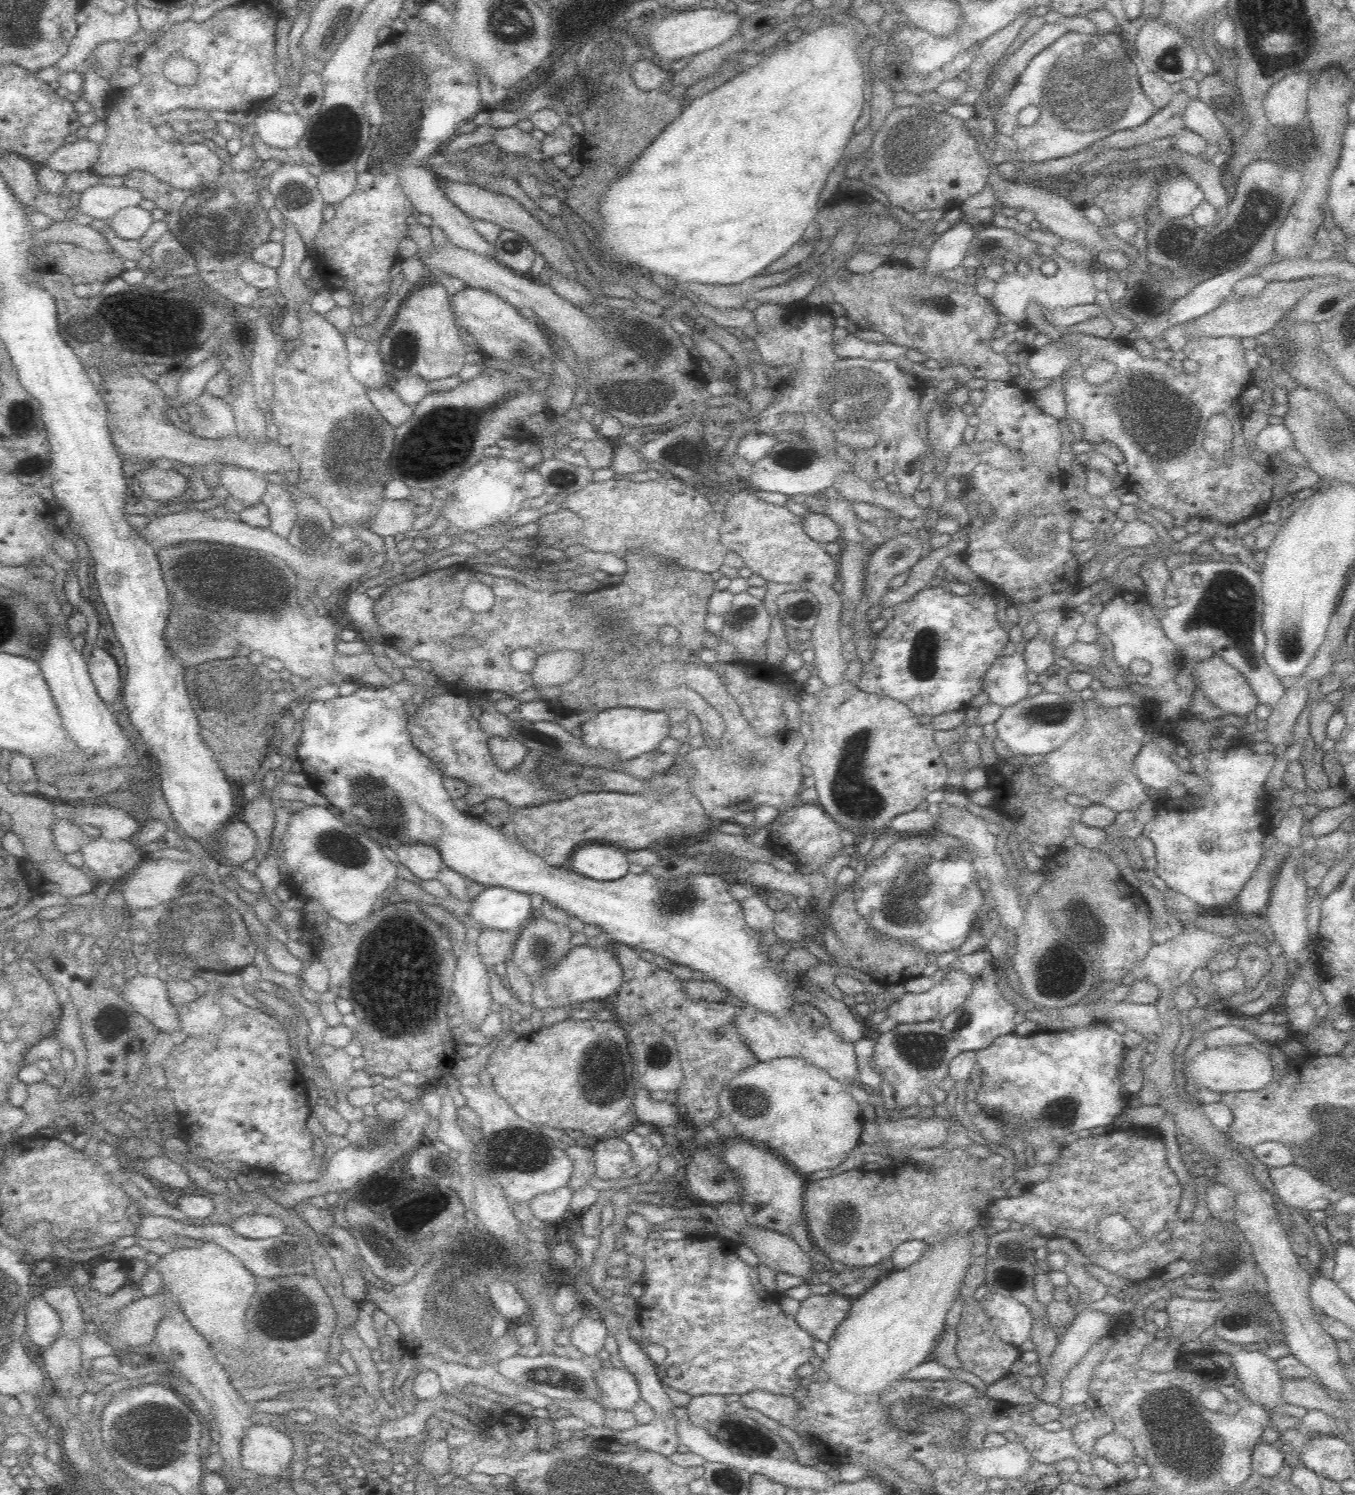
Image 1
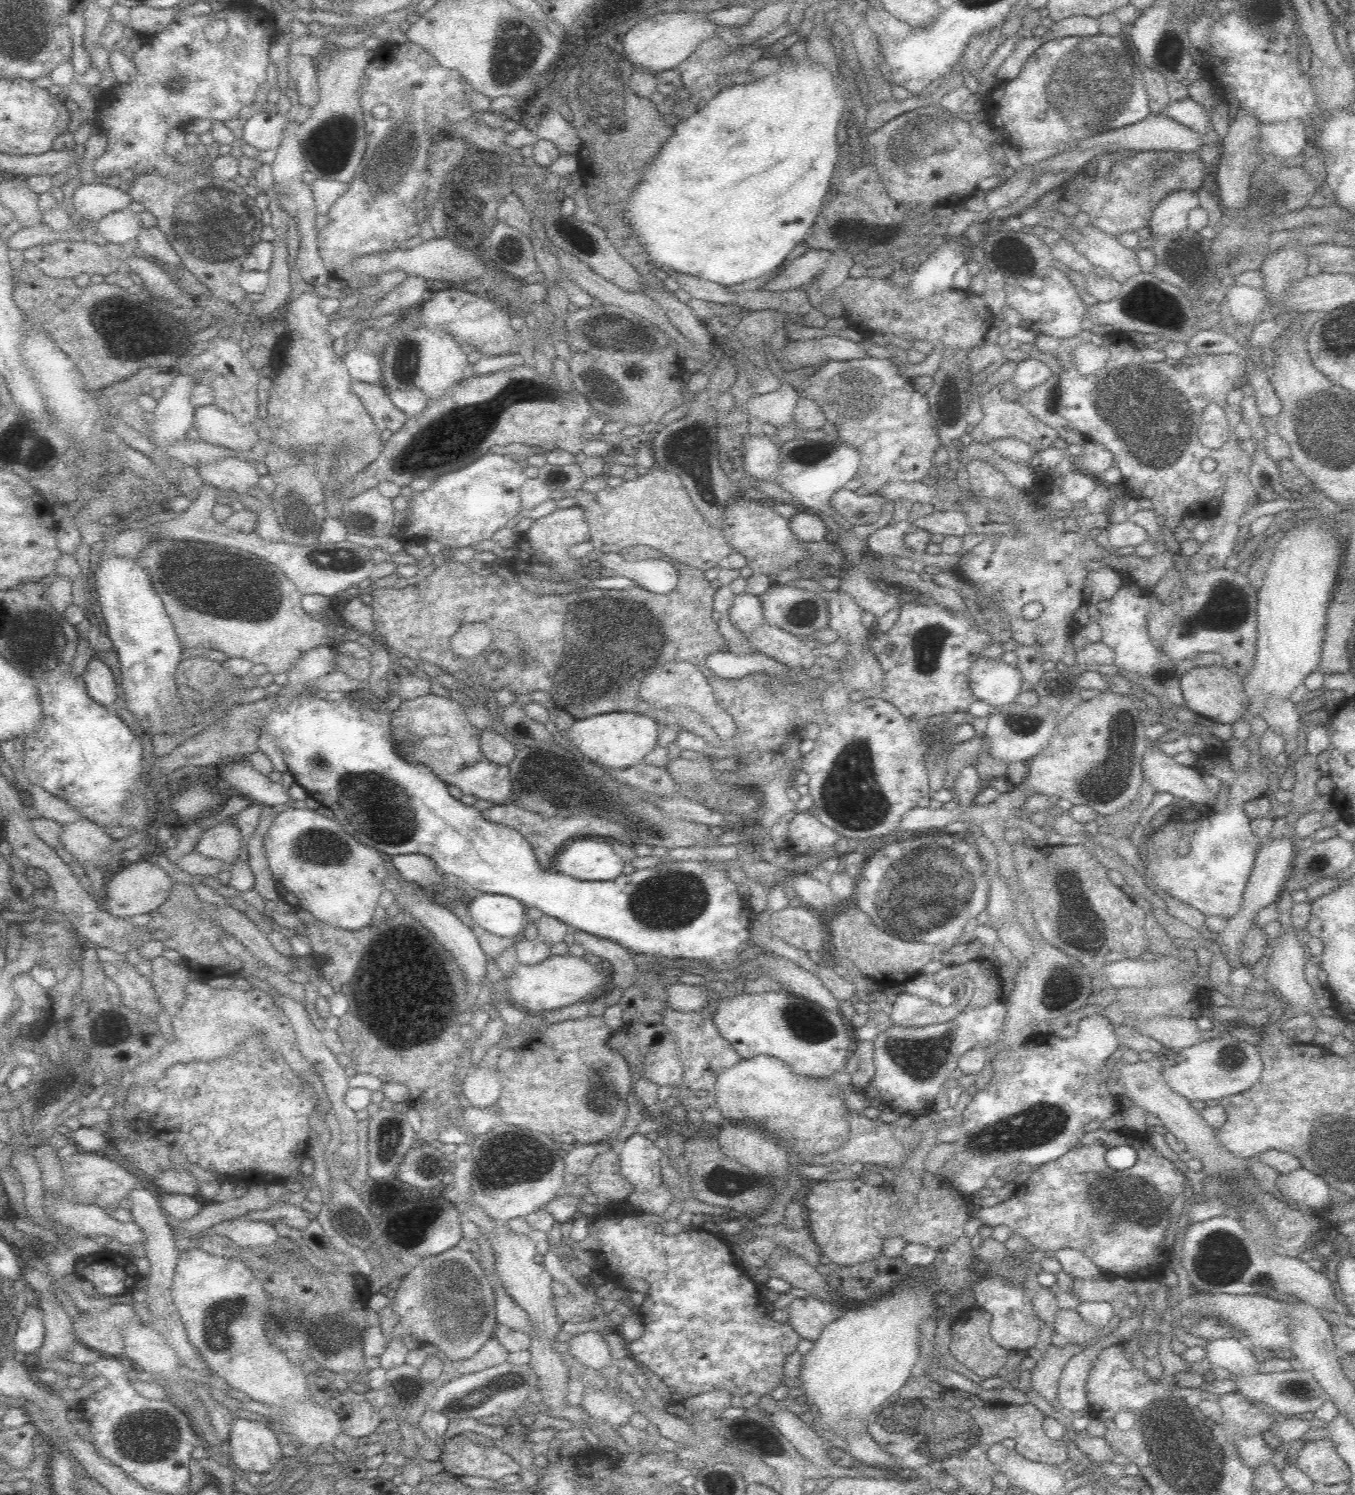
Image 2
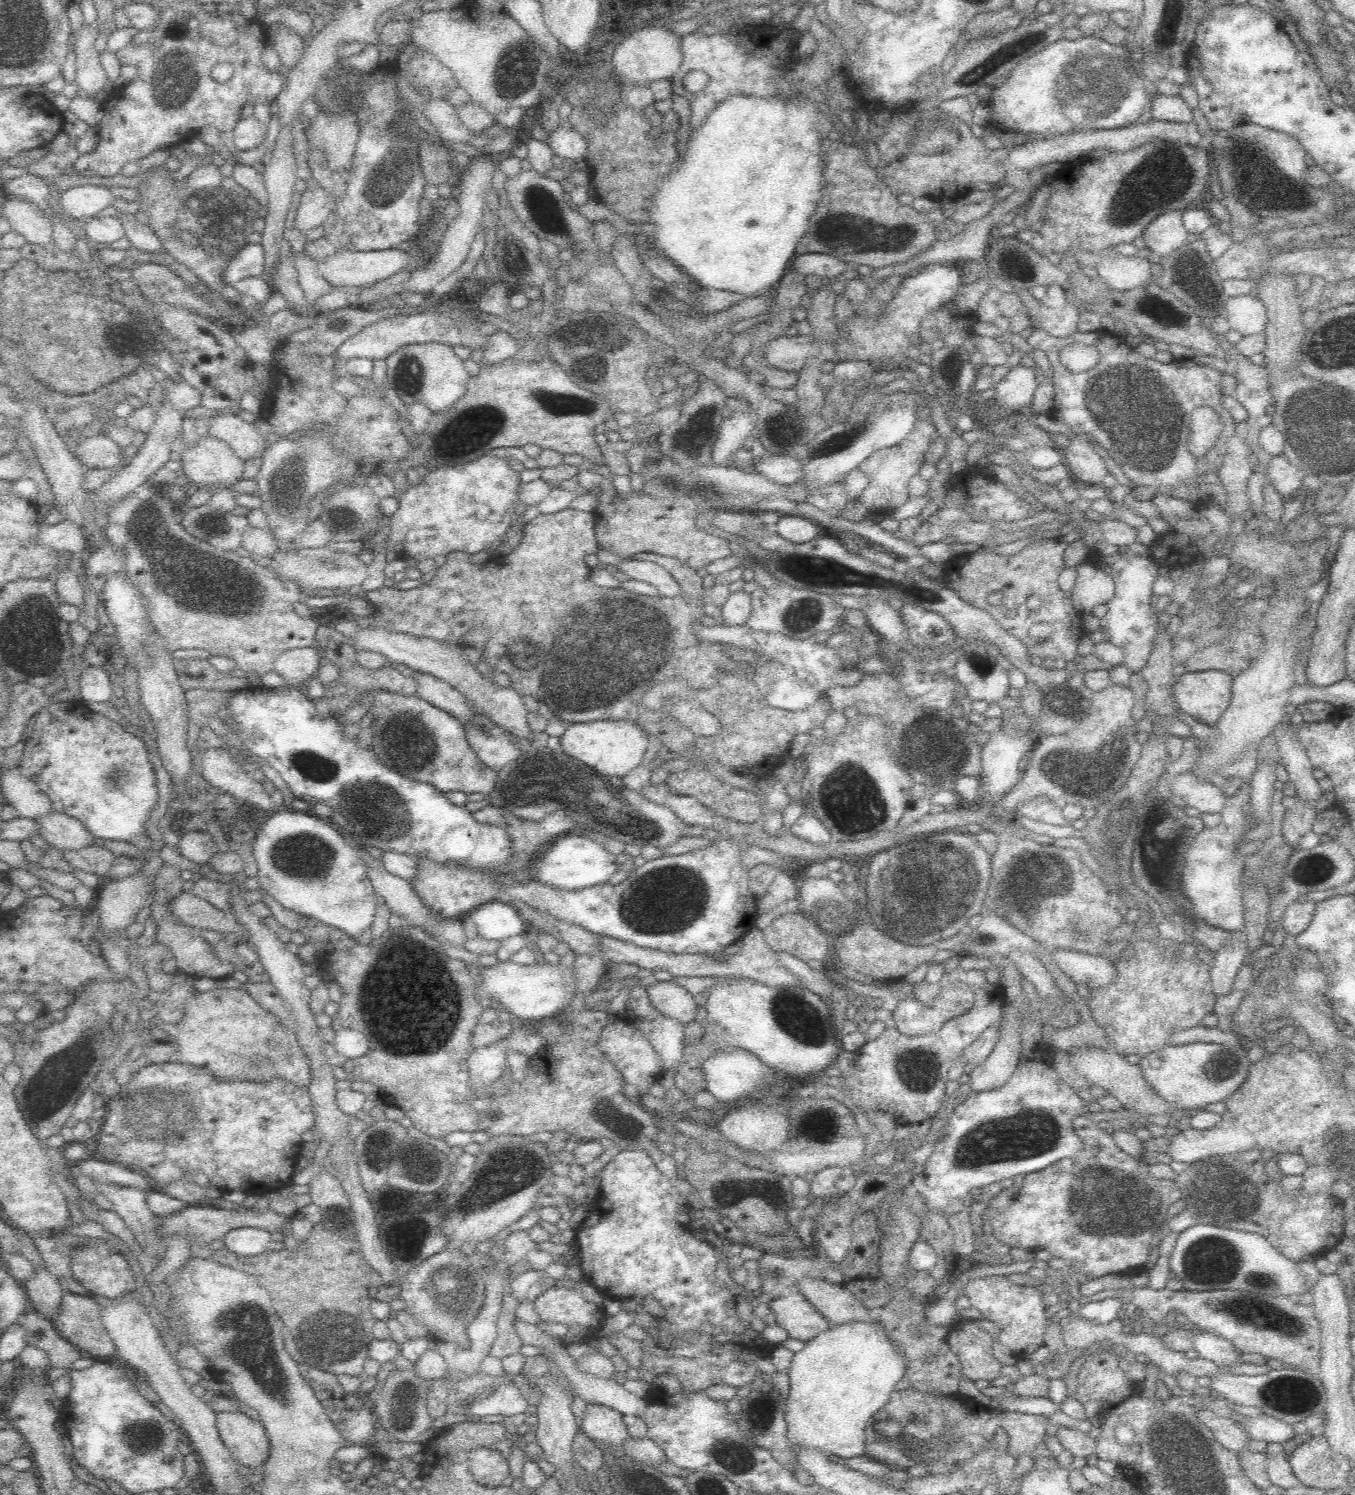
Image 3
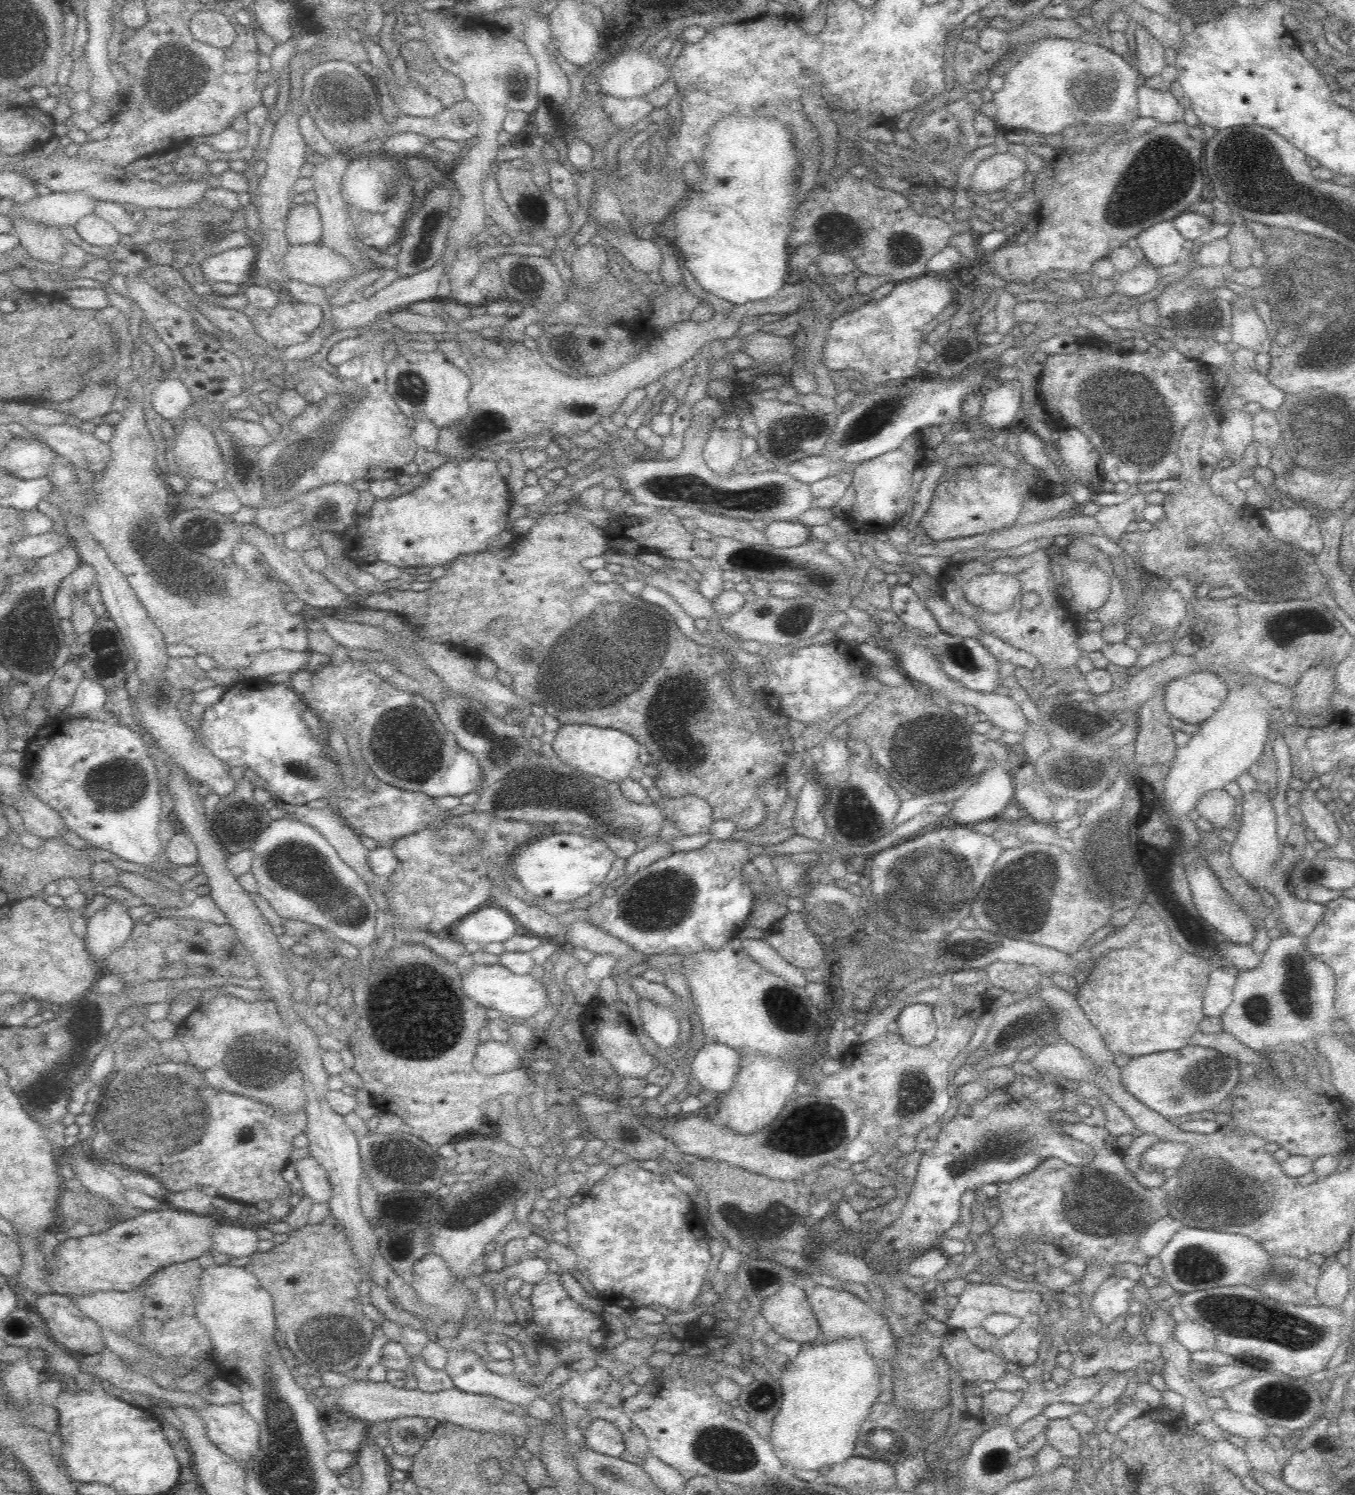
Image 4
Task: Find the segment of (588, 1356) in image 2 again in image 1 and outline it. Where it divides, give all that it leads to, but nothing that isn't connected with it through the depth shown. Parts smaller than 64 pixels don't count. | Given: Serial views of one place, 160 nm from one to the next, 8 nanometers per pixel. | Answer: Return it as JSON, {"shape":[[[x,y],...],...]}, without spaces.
{"shape":[[[582,1304],[583,1317],[570,1327],[571,1344],[576,1346],[582,1356],[598,1356],[600,1350],[605,1346],[607,1329],[603,1318],[592,1317],[589,1305]]]}

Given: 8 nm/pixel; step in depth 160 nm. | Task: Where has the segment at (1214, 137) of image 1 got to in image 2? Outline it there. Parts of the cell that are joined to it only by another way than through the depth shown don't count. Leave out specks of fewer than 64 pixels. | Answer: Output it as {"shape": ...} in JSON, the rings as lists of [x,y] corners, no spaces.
{"shape":[[[1190,98],[1171,103],[1164,111],[1167,118],[1182,124],[1203,137],[1210,129],[1210,114]]]}

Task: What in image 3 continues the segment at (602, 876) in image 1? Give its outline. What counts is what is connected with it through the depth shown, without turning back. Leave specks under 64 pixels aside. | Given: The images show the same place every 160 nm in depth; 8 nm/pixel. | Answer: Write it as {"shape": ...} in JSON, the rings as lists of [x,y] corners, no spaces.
{"shape":[[[580,832],[576,836],[566,836],[556,840],[554,846],[542,854],[538,863],[534,863],[534,881],[544,885],[566,890],[580,890],[589,886],[606,883],[617,871],[614,864],[616,856],[610,854],[603,844],[592,838],[584,838]]]}

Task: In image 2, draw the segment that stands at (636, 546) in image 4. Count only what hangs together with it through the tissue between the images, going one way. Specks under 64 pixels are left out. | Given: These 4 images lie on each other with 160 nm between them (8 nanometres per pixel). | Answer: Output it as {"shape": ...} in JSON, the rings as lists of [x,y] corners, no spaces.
{"shape":[[[648,470],[646,475],[625,480],[616,488],[606,485],[595,493],[581,488],[574,497],[589,526],[588,541],[600,553],[620,553],[628,546],[646,544],[674,561],[705,572],[734,552],[721,528],[710,525],[698,512],[675,472]]]}

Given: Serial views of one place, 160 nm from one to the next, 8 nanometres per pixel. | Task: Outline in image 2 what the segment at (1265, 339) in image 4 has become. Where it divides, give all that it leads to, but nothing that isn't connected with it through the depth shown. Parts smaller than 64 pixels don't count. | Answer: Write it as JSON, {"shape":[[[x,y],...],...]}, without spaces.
{"shape":[[[1233,284],[1227,290],[1224,303],[1230,309],[1231,322],[1235,322],[1238,327],[1248,324],[1251,328],[1252,324],[1260,322],[1260,313],[1267,305],[1266,293],[1262,287],[1254,288]]]}

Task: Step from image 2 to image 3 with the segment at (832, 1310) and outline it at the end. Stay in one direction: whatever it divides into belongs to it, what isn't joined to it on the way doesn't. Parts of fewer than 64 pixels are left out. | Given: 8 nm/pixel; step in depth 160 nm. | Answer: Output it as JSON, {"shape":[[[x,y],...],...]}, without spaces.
{"shape":[[[795,1289],[779,1292],[770,1302],[770,1308],[775,1324],[782,1327],[790,1339],[806,1343],[829,1330],[830,1322]]]}

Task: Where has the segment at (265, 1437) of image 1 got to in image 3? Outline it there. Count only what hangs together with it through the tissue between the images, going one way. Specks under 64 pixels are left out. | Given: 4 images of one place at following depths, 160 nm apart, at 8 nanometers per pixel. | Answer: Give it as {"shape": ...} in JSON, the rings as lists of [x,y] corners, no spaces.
{"shape":[[[240,1410],[221,1412],[216,1416],[216,1428],[231,1457],[239,1465],[255,1469],[264,1464],[270,1454],[270,1441],[264,1425]]]}

